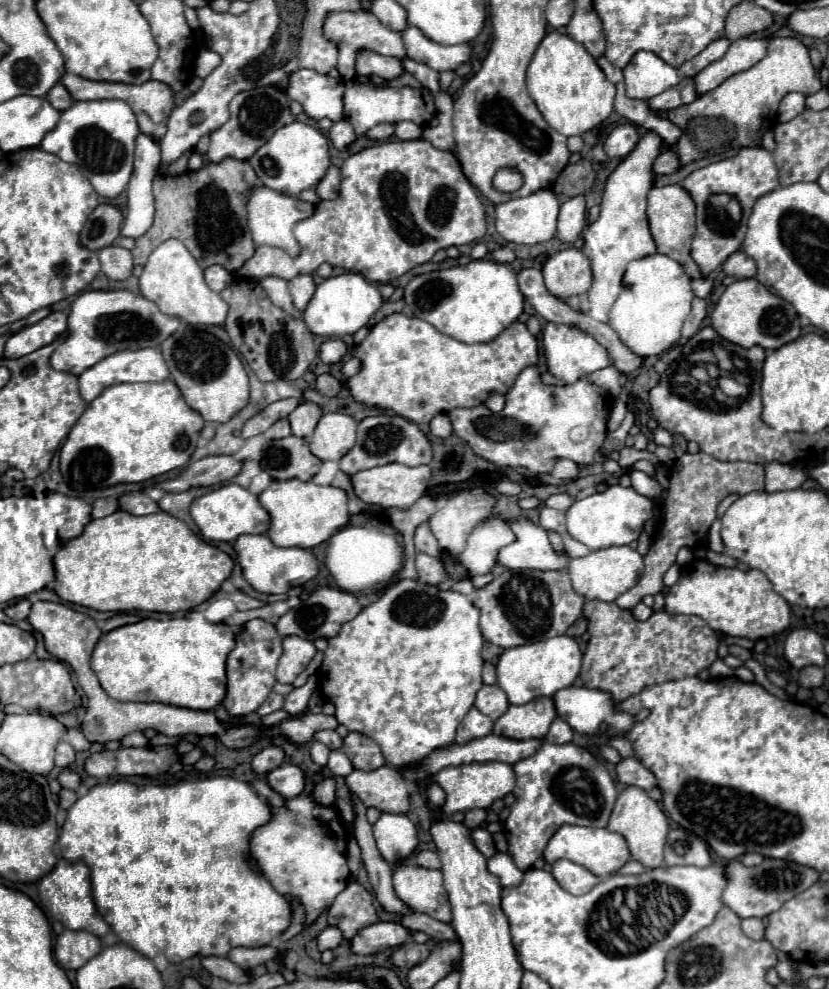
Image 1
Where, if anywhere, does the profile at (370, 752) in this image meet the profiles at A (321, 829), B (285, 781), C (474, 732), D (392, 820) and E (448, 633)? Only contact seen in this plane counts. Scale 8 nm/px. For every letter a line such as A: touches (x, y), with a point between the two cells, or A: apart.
A: apart
B: apart
C: apart
D: apart
E: touches (373, 741)

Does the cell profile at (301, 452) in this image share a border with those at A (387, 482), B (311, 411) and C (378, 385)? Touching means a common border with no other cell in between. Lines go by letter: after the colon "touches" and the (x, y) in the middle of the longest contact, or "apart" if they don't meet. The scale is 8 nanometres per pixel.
A: apart
B: touches (299, 436)
C: apart

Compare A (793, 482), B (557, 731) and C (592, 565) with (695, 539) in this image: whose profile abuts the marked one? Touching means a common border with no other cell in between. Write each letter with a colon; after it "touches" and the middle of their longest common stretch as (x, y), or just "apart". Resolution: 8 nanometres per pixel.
A: touches (764, 477)
B: apart
C: touches (638, 579)

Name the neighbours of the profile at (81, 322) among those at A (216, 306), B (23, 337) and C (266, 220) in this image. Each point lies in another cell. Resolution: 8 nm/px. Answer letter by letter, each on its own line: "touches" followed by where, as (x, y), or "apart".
A: touches (160, 309)
B: touches (66, 322)
C: apart

